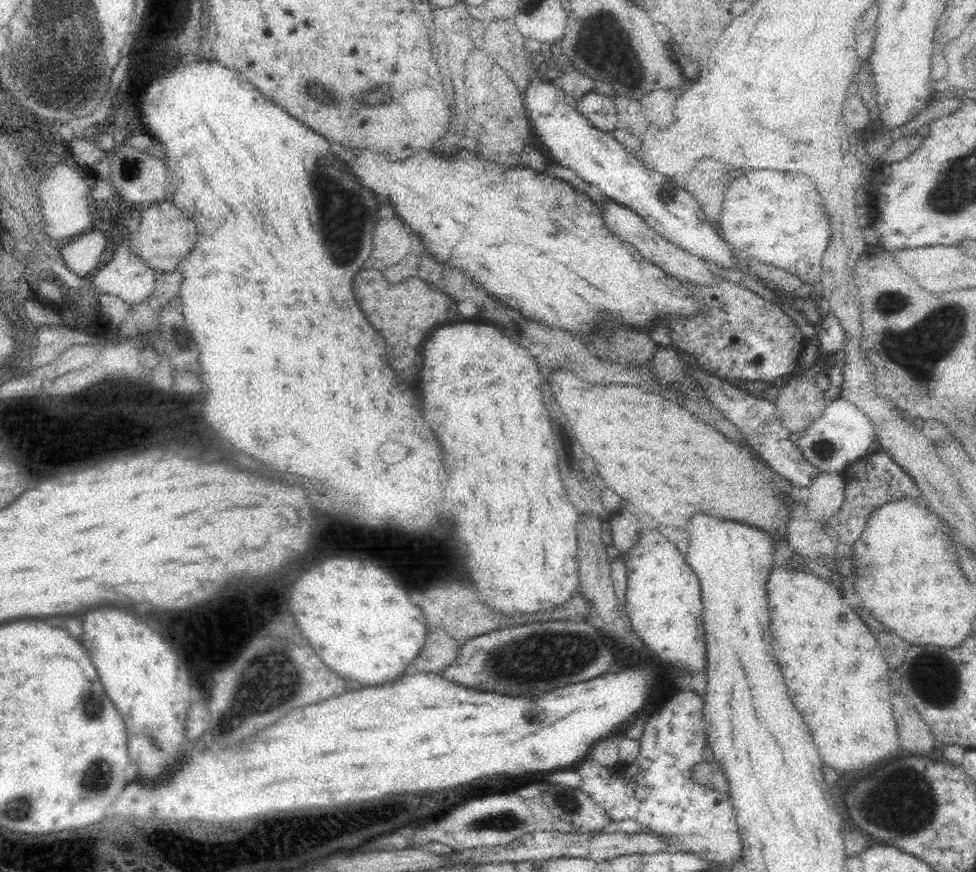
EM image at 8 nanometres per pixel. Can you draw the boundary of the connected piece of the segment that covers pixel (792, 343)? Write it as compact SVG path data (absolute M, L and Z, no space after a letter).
M720 276L713 286L687 283L686 286L704 304L706 312L700 312L690 320L670 320L669 335L674 348L682 348L682 352L698 359L708 374L722 380L764 380L775 385L781 382L782 375L799 368L798 357L808 339L780 307Z

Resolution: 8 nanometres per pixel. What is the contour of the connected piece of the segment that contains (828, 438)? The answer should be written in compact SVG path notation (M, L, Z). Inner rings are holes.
M839 398L827 403L827 407L821 416L818 417L818 420L814 420L812 424L802 432L802 437L798 438L798 440L794 442L794 445L796 445L796 448L798 448L804 460L806 460L810 466L819 470L821 474L836 474L842 476L848 466L858 463L862 458L871 453L868 448L870 444L876 440L873 430L870 421L868 421L868 417L866 417L862 411L851 402Z

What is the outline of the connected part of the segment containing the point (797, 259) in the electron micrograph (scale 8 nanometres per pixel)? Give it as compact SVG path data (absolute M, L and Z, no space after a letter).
M754 170L736 182L730 184L726 200L722 202L722 216L720 220L720 234L724 232L724 240L740 250L744 256L760 260L764 264L772 264L776 268L786 270L788 274L800 278L802 284L812 284L816 290L816 282L822 272L822 256L830 244L830 226L828 216L824 212L822 198L808 178L790 174L790 172L776 172L776 170Z

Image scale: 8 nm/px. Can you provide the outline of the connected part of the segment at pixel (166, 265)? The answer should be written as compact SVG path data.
M168 199L139 208L138 216L140 216L140 226L131 234L136 254L154 270L174 272L196 244L198 238L196 220L188 218L175 204L168 202Z

